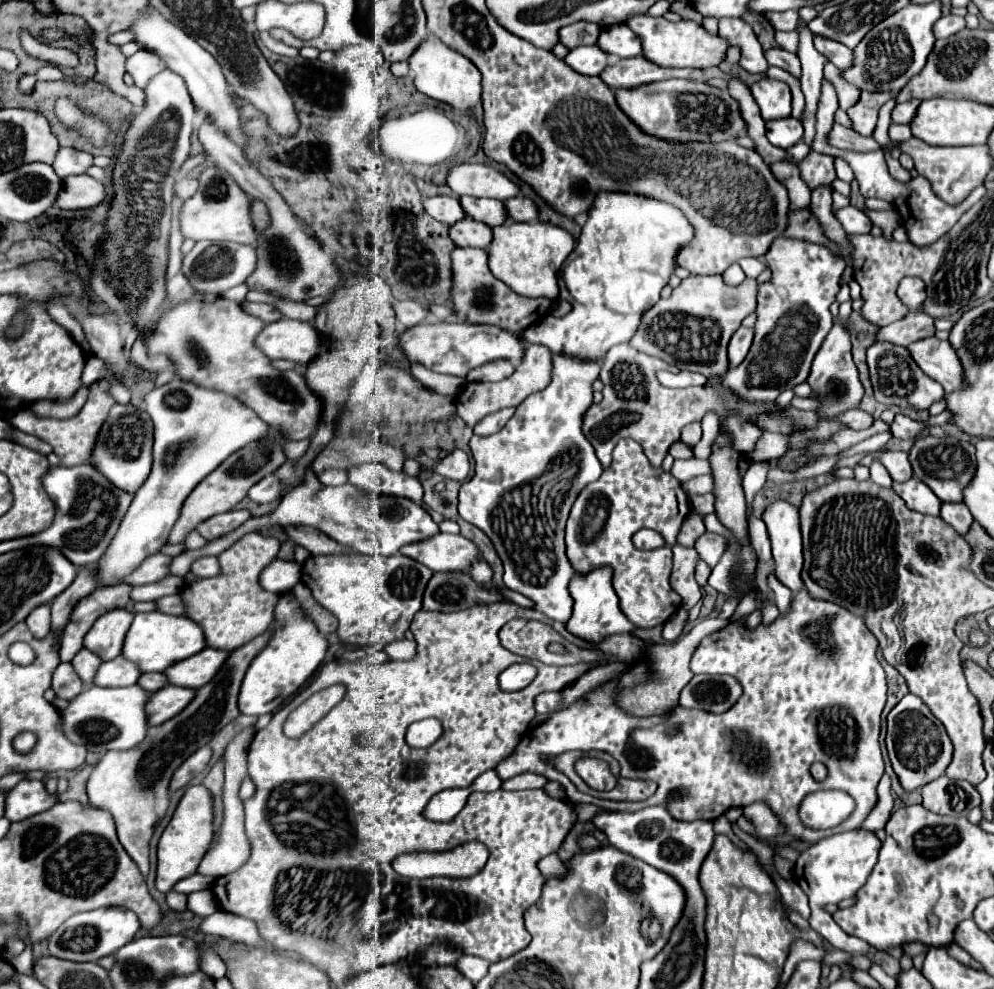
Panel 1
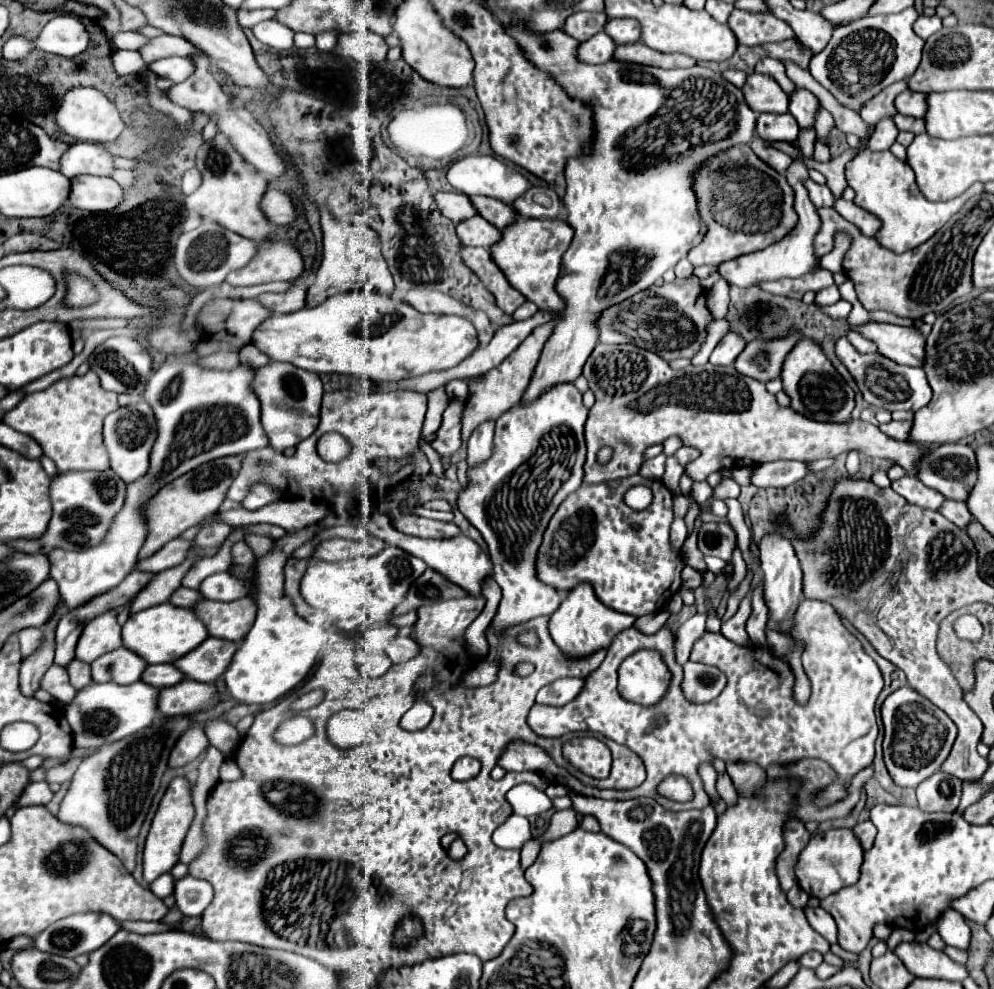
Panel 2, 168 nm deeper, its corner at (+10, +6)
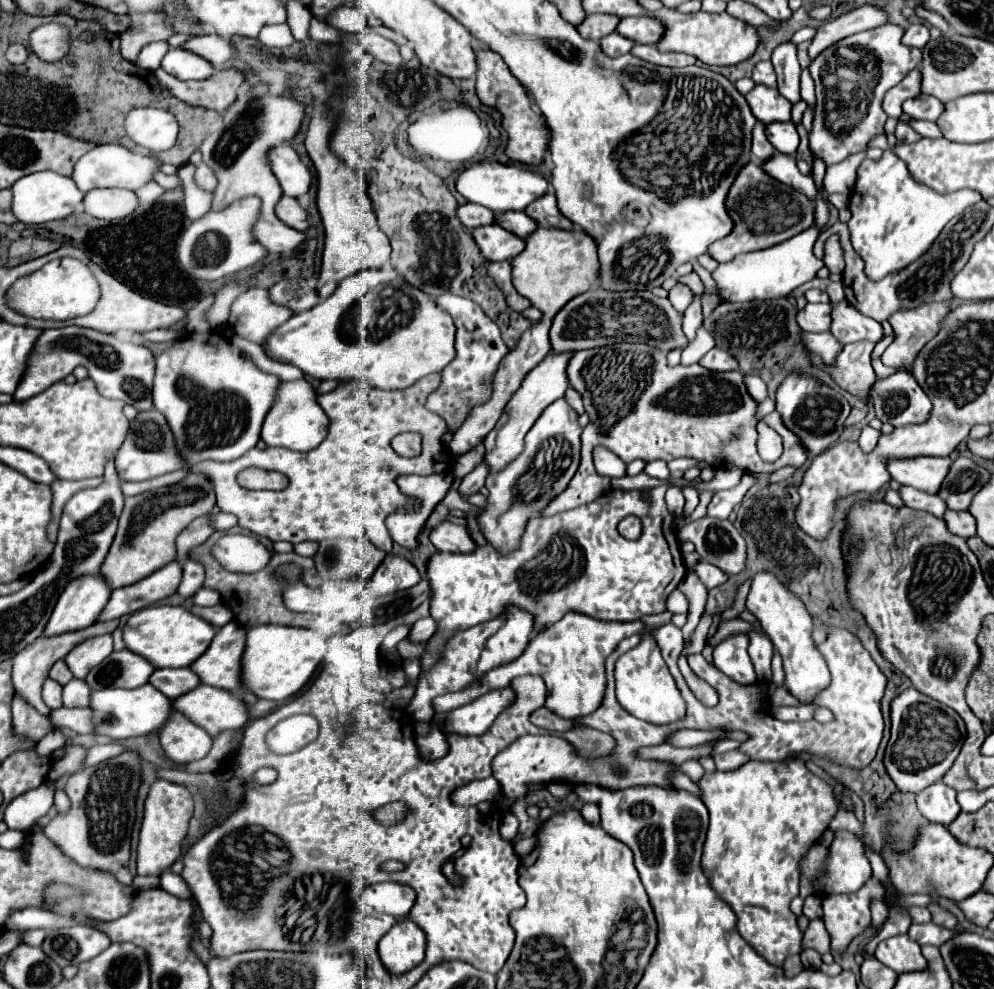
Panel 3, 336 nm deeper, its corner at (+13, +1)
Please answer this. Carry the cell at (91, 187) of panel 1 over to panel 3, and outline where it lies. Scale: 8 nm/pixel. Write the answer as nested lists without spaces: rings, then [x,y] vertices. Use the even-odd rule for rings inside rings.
[[[92,190],[84,196],[84,208],[94,218],[118,220],[130,216],[138,208],[138,198],[130,190]]]

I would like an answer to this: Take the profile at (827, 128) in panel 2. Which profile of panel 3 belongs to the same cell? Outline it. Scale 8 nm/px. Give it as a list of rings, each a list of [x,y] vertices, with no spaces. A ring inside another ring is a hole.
[[[802,70],[802,76],[800,76],[800,96],[802,96],[802,100],[806,100],[806,104],[810,104],[810,106],[816,104],[814,80],[812,80],[808,70]]]

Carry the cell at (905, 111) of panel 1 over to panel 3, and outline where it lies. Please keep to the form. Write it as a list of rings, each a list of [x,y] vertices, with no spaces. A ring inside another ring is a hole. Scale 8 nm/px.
[[[920,94],[918,98],[912,98],[912,100],[904,102],[904,114],[908,114],[914,120],[936,122],[942,112],[944,112],[944,102],[940,102],[934,96]]]

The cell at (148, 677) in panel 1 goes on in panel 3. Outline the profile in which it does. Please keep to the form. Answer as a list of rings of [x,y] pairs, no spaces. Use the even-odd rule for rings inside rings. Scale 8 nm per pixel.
[[[164,668],[150,676],[150,684],[170,700],[176,700],[182,694],[194,690],[200,684],[200,678],[196,672],[192,672],[192,668]]]

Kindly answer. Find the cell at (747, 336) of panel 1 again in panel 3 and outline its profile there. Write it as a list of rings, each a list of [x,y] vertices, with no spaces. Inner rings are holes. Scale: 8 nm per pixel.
[[[712,348],[700,362],[700,366],[712,370],[712,372],[730,372],[730,370],[738,370],[738,362],[732,354],[720,350],[720,348]]]

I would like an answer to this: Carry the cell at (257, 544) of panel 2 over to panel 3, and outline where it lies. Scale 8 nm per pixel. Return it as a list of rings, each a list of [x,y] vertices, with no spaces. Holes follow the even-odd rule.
[[[234,526],[234,528],[224,530],[224,532],[218,530],[218,532],[214,532],[214,534],[210,536],[210,540],[206,540],[204,544],[200,544],[200,546],[192,548],[192,552],[188,552],[188,558],[194,558],[194,560],[200,562],[200,564],[204,566],[204,570],[206,570],[204,588],[216,588],[216,590],[220,592],[220,596],[222,596],[222,602],[232,608],[234,620],[240,622],[240,624],[244,624],[246,628],[252,628],[252,626],[258,626],[258,624],[280,624],[280,626],[312,628],[312,624],[314,624],[314,622],[312,622],[312,620],[314,620],[312,614],[300,614],[300,612],[290,612],[290,610],[286,610],[286,606],[284,606],[284,602],[282,602],[282,594],[280,594],[280,590],[284,588],[284,584],[274,576],[274,572],[276,572],[276,568],[278,568],[280,564],[284,564],[284,562],[300,564],[300,566],[302,566],[302,580],[304,580],[308,586],[316,588],[316,586],[320,586],[320,580],[322,580],[322,578],[318,576],[318,572],[316,572],[316,568],[314,568],[314,560],[312,560],[312,558],[298,556],[298,554],[294,554],[294,552],[290,552],[290,554],[276,554],[276,552],[272,550],[272,542],[270,542],[268,538],[258,538],[258,540],[272,552],[272,560],[268,562],[268,566],[262,568],[260,572],[248,574],[248,576],[246,576],[246,574],[230,574],[230,572],[222,570],[222,566],[220,566],[216,560],[212,560],[212,556],[210,556],[212,544],[214,544],[220,536],[224,536],[224,534],[246,534],[246,530],[240,528],[240,526]]]

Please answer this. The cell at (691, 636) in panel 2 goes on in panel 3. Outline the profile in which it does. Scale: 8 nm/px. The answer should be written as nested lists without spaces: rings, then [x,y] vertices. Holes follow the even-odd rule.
[[[704,614],[702,620],[700,620],[700,624],[698,624],[698,628],[696,628],[696,632],[694,632],[692,642],[684,650],[686,654],[698,654],[698,652],[702,652],[702,648],[706,644],[706,634],[708,634],[710,624],[712,624],[712,616],[710,614]]]

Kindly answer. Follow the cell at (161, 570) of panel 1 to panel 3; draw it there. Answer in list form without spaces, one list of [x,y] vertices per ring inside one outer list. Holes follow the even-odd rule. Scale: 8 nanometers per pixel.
[[[210,514],[200,516],[200,518],[192,520],[192,522],[188,524],[188,528],[182,530],[182,534],[180,534],[178,540],[176,540],[178,560],[180,560],[180,562],[184,560],[184,556],[186,556],[186,552],[188,552],[190,548],[194,548],[194,546],[198,546],[198,544],[202,544],[202,542],[206,542],[206,540],[210,538],[210,534],[214,532],[214,528],[212,528],[212,524],[210,524],[210,518],[212,518]]]

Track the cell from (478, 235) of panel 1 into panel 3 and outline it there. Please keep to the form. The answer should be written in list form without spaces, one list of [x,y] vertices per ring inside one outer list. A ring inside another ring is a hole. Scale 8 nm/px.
[[[498,224],[476,228],[474,230],[474,238],[476,238],[478,246],[480,246],[482,256],[488,262],[512,260],[524,250],[524,240],[518,238],[516,234],[504,230]]]

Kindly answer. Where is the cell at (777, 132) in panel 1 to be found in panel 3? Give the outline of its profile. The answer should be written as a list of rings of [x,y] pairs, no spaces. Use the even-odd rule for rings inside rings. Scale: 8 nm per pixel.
[[[776,122],[776,124],[766,124],[766,136],[772,142],[772,146],[782,152],[782,154],[796,154],[796,148],[800,144],[798,132],[794,128],[794,122]]]

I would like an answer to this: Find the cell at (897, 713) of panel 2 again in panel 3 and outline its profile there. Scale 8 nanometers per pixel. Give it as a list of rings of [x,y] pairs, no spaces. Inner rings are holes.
[[[916,688],[904,690],[892,700],[892,738],[886,748],[886,770],[902,792],[922,792],[940,780],[958,758],[966,740],[964,720],[946,704],[928,698]]]

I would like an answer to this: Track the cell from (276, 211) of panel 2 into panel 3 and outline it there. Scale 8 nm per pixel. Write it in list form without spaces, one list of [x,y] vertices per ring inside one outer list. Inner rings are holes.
[[[282,196],[276,204],[276,216],[294,230],[308,230],[308,212],[300,206],[296,198]]]

